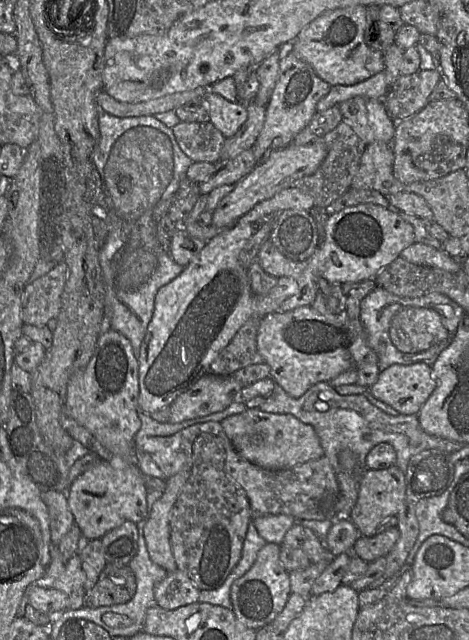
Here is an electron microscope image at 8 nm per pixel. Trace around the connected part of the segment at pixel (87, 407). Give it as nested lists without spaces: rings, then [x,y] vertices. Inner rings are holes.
[[[109,329],[102,333],[87,366],[73,374],[67,384],[65,408],[109,451],[109,460],[101,459],[79,475],[66,495],[83,542],[101,539],[129,520],[137,523],[147,512],[147,489],[136,453],[135,436],[141,427],[138,414],[139,362],[131,342]]]

